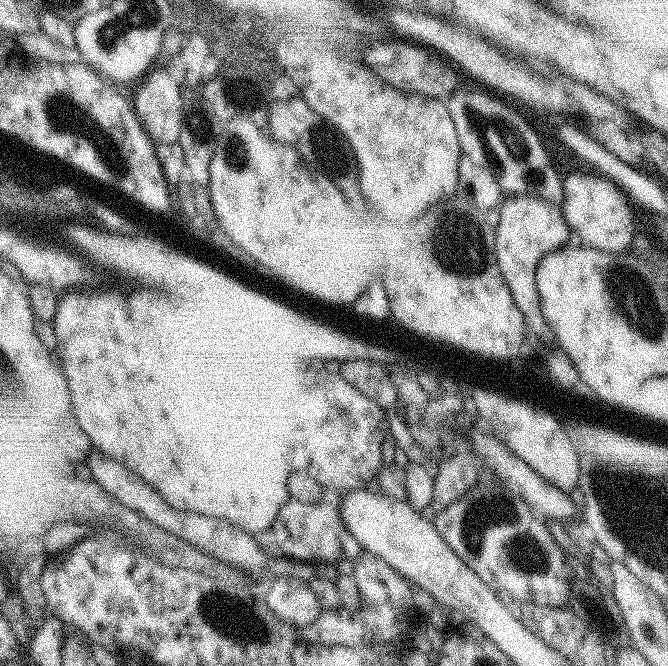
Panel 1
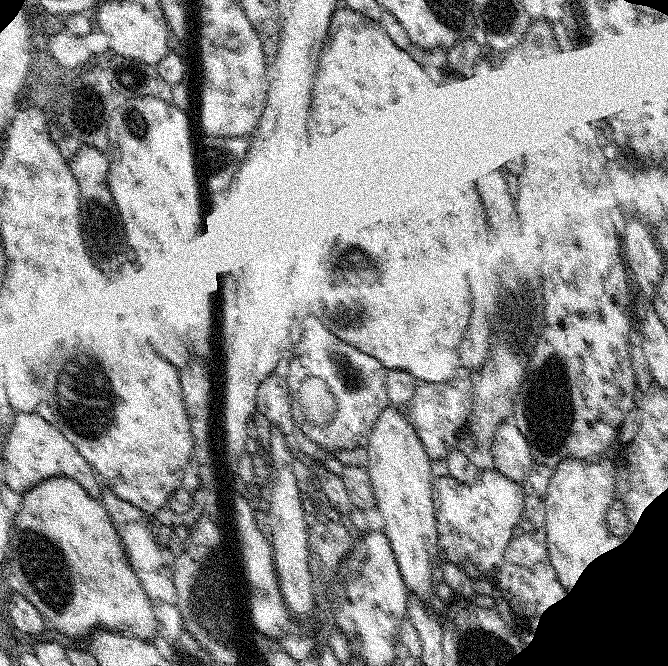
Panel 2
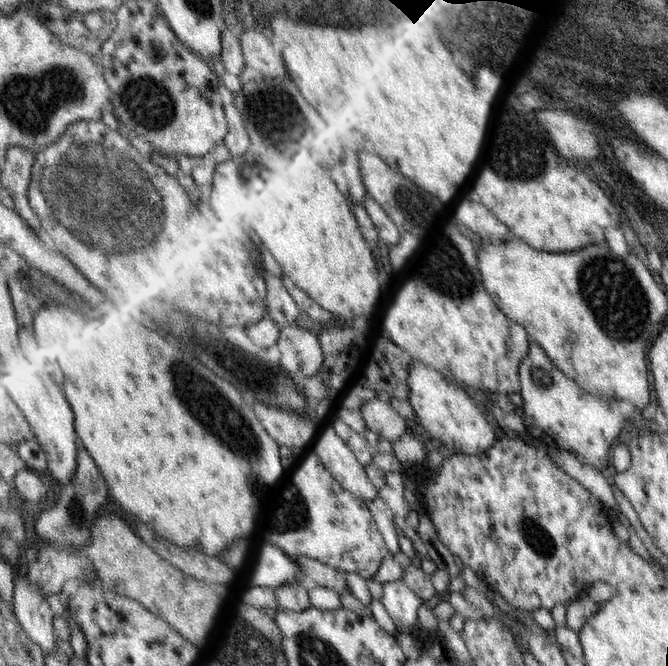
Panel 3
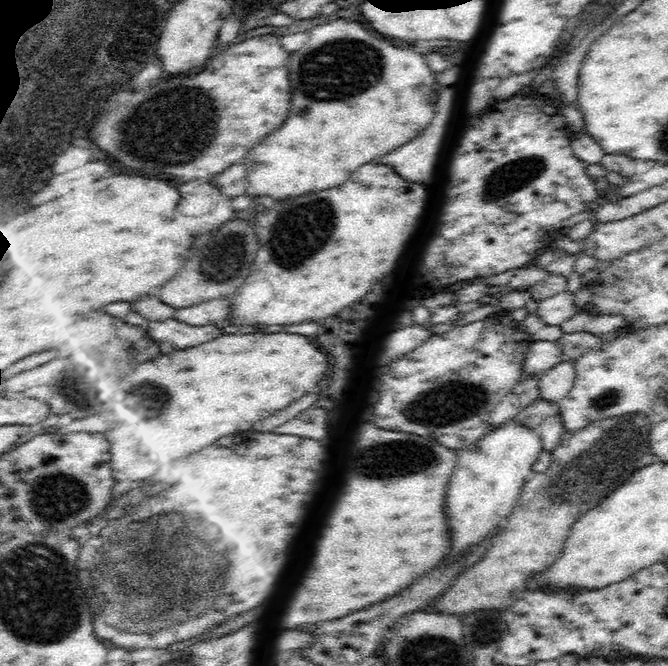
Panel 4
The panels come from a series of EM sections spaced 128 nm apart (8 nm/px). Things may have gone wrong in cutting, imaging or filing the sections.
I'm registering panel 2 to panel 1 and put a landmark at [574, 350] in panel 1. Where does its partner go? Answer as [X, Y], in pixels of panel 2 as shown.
[122, 553]

